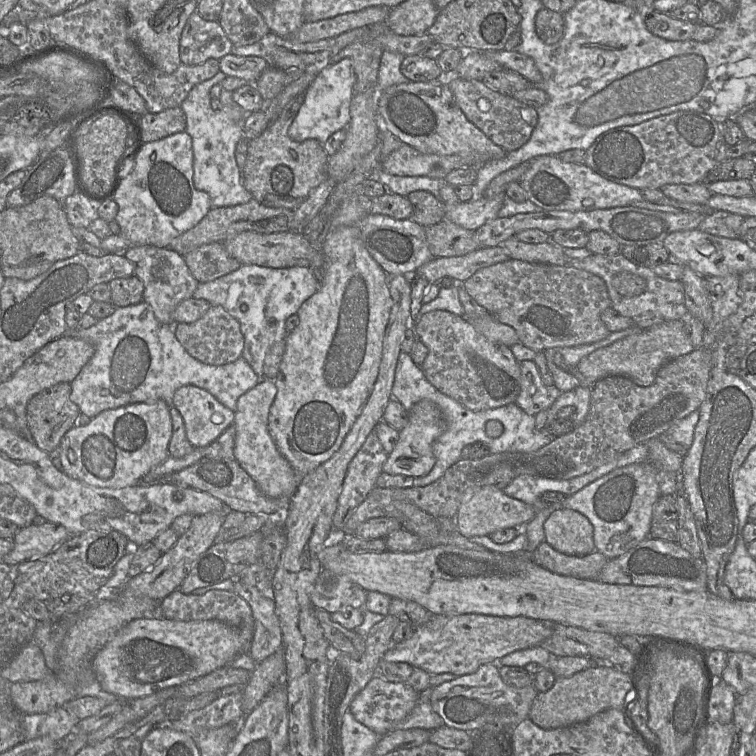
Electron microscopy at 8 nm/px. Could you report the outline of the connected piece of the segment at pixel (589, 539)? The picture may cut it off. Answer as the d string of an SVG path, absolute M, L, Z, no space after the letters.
M573 509L554 511L544 525L545 541L555 550L574 556L596 551L594 528L586 516Z

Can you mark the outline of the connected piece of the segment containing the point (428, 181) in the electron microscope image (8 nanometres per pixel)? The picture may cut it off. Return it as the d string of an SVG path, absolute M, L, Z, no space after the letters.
M380 168L371 178L383 184L388 192L407 197L411 192L423 190L430 192L442 202L439 189L444 180L427 176L396 176L388 174Z

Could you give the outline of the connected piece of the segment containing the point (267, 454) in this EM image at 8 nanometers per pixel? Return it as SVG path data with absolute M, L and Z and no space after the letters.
M262 378L255 387L238 399L234 417L236 430L234 456L263 494L271 498L290 498L297 491L301 478L279 452L268 430L269 411L276 394L277 387L274 380Z

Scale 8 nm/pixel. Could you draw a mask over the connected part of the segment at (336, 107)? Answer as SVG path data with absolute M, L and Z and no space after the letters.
M351 58L329 61L307 87L304 103L289 127L289 137L297 142L315 139L323 145L333 133L347 128L351 120L350 104L354 96L354 84L355 73Z

